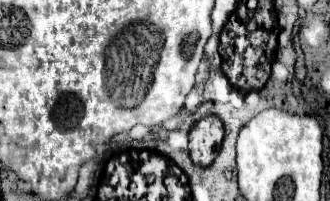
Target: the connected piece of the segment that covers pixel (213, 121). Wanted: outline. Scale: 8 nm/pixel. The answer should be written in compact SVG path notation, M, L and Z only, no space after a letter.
M208 115L194 123L190 129L190 157L196 165L206 167L214 161L214 153L218 153L224 139L222 121L214 115Z

